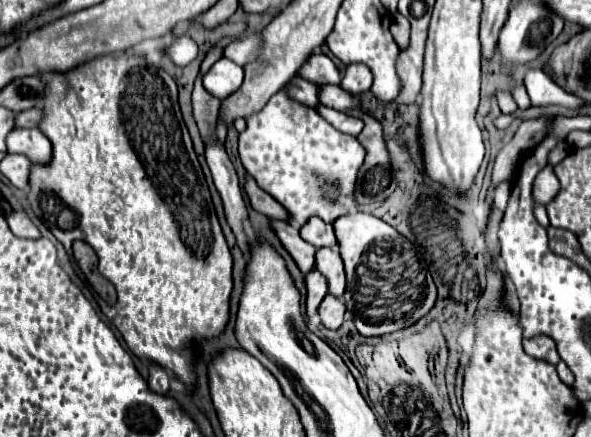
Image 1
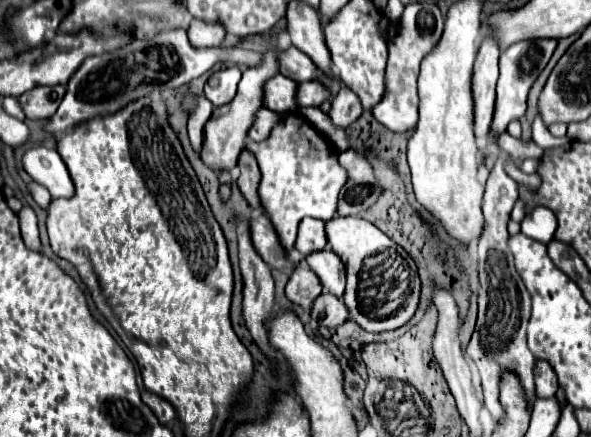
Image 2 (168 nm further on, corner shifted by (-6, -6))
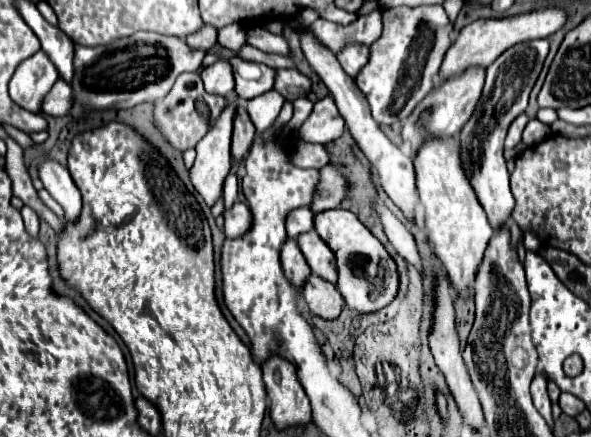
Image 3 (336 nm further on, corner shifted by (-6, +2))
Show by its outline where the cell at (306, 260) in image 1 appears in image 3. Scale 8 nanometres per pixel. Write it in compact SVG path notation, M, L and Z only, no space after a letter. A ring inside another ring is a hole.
M236 201L230 209L224 211L224 233L228 239L236 239L250 227L250 211L248 205L242 201Z

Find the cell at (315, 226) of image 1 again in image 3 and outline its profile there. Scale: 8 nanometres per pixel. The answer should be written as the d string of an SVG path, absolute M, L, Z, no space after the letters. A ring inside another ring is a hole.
M298 207L286 215L288 237L298 237L310 229L314 229L314 213L308 207Z

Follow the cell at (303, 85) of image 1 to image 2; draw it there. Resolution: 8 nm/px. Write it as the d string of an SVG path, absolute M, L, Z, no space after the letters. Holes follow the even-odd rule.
M276 75L266 85L266 107L276 113L290 113L298 109L296 103L298 95L298 83L284 75Z

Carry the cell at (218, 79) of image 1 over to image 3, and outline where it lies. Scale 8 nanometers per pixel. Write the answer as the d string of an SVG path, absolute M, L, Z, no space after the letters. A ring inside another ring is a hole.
M216 61L214 65L206 67L200 75L204 81L204 89L208 93L222 95L222 97L228 97L230 93L234 93L234 77L228 61Z

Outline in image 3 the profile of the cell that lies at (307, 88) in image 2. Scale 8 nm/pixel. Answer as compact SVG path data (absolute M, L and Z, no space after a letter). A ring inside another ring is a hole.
M276 69L274 89L286 101L294 101L310 91L310 79L306 79L298 69Z

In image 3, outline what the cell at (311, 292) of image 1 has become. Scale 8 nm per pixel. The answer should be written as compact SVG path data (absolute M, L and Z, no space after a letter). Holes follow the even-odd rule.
M286 239L280 251L280 263L284 269L284 275L294 283L296 289L302 287L302 283L308 279L310 269L306 267L306 261L302 259L302 253L298 251L298 245L294 239Z

